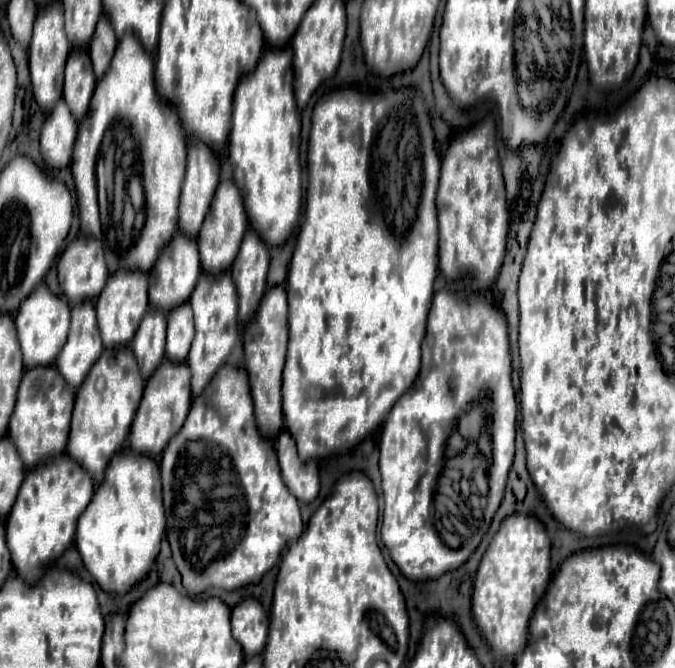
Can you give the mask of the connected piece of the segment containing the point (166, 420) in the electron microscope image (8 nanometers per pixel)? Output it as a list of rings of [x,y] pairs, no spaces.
[[[163,359],[159,369],[147,379],[143,399],[139,403],[139,409],[135,413],[135,421],[131,425],[129,433],[129,447],[135,449],[135,453],[147,453],[149,457],[159,459],[163,453],[167,441],[183,427],[183,421],[187,419],[189,405],[191,405],[191,371],[185,361],[171,361]]]

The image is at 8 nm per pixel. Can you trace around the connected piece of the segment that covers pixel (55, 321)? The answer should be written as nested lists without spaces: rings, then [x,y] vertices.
[[[39,283],[29,297],[23,301],[23,305],[17,311],[15,325],[19,335],[19,345],[23,351],[25,365],[49,365],[59,355],[59,349],[63,347],[63,341],[67,341],[69,333],[69,303],[55,297],[45,283]]]

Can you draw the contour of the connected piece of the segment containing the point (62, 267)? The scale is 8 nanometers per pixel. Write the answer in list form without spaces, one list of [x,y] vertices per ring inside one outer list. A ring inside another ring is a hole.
[[[85,235],[73,239],[63,251],[57,271],[63,295],[73,305],[75,301],[93,301],[99,297],[109,273],[101,241]]]

